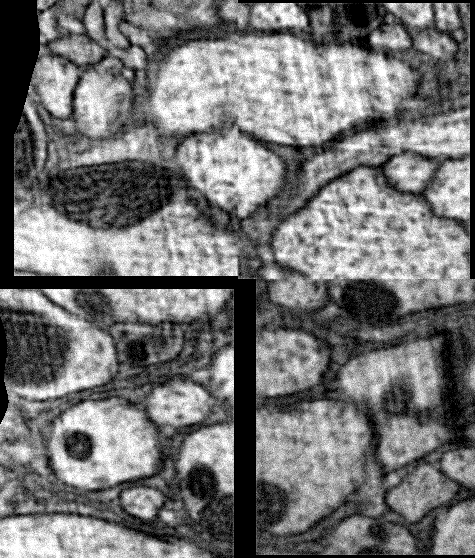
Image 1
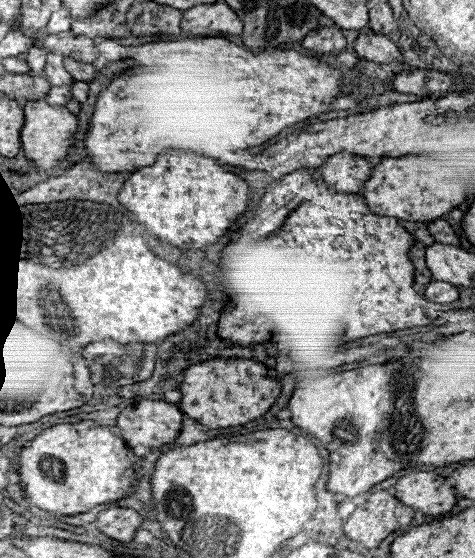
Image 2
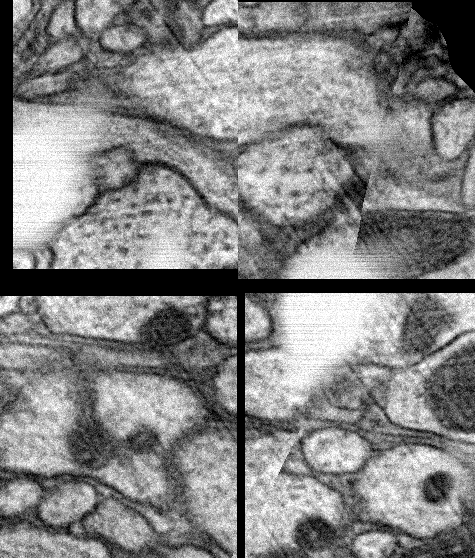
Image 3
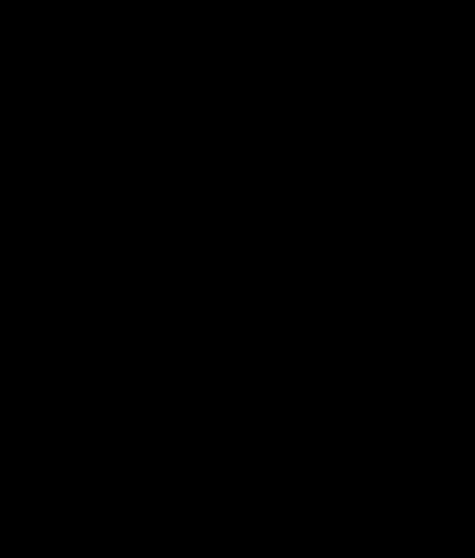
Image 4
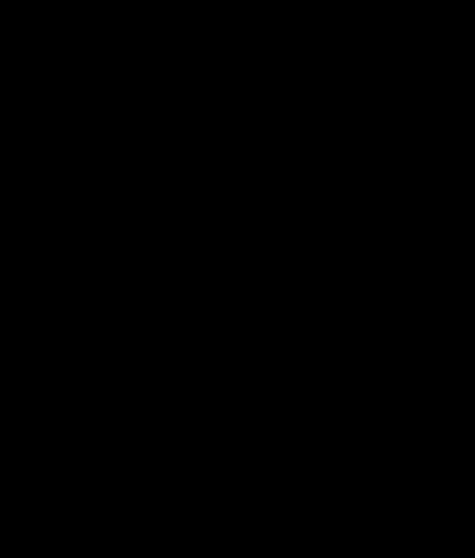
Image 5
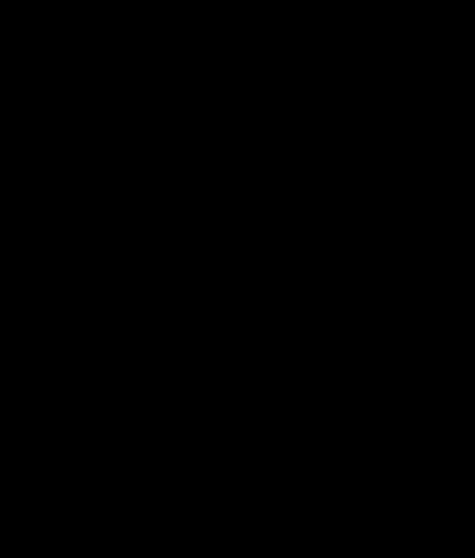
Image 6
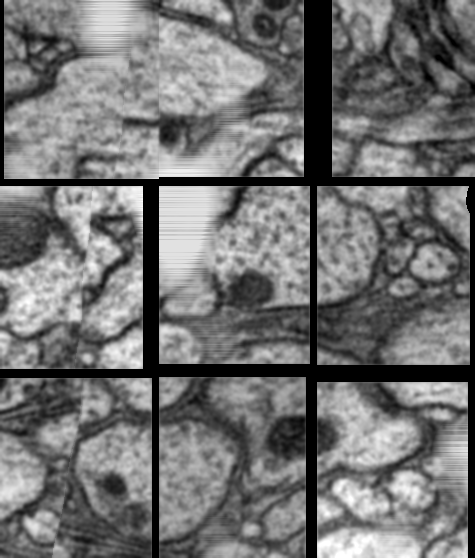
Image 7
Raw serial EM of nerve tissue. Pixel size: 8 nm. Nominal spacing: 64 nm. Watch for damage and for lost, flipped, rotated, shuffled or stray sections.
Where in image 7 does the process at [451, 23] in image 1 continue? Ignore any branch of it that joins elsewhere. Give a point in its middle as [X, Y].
[406, 51]

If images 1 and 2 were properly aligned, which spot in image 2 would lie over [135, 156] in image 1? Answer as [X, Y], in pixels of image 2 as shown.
[84, 193]

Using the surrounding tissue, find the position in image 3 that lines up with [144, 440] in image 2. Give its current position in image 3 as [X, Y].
[339, 466]

